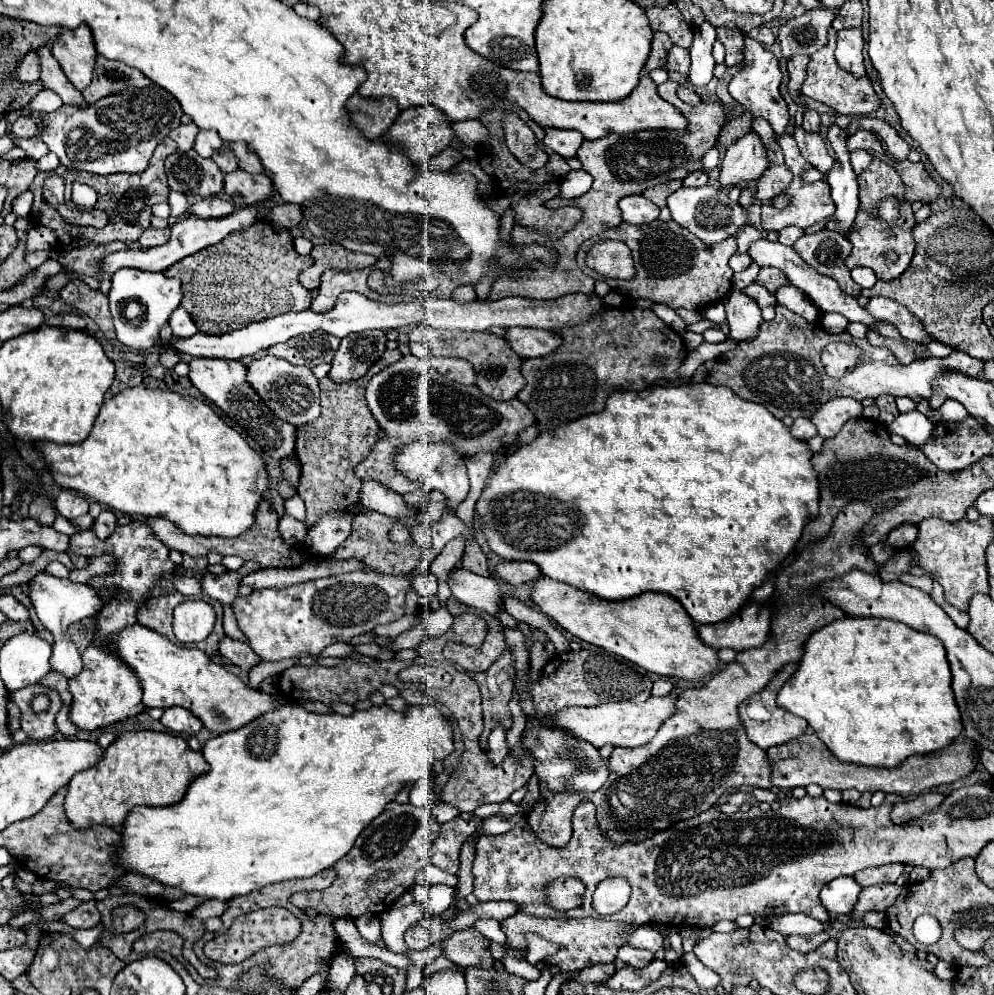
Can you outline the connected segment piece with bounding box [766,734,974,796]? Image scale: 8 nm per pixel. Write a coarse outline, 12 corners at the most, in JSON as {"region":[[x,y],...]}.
{"region":[[816,734],[766,750],[772,786],[918,796],[974,770],[974,746],[894,768],[842,764]]}

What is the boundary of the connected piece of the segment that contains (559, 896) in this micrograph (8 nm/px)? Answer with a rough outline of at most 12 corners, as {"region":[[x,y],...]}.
{"region":[[558,878],[542,886],[554,910],[582,904],[586,886],[578,878]]}

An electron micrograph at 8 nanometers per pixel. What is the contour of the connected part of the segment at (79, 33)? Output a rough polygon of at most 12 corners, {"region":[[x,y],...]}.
{"region":[[86,24],[52,44],[66,78],[84,90],[92,82],[96,48]]}

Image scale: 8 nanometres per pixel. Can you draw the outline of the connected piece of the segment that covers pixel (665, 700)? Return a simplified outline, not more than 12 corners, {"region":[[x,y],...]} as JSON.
{"region":[[670,696],[570,706],[544,716],[596,748],[648,744],[674,714]]}

